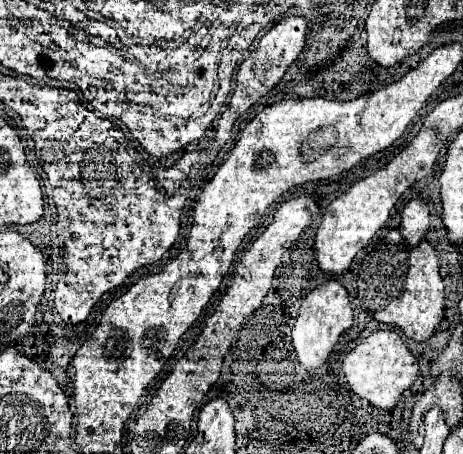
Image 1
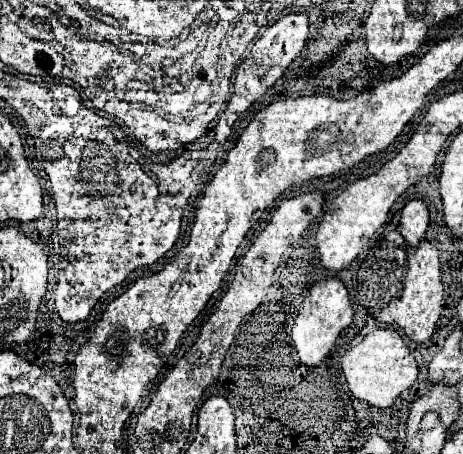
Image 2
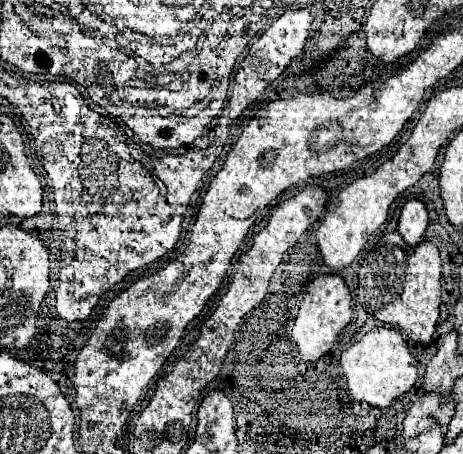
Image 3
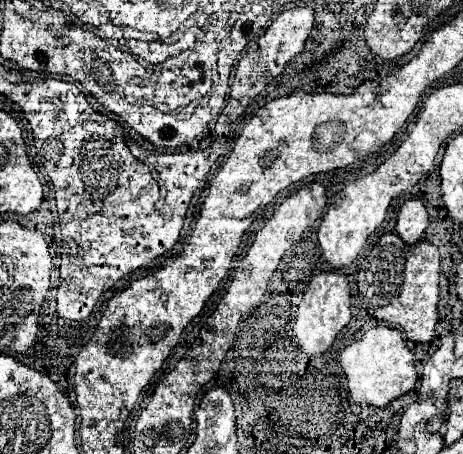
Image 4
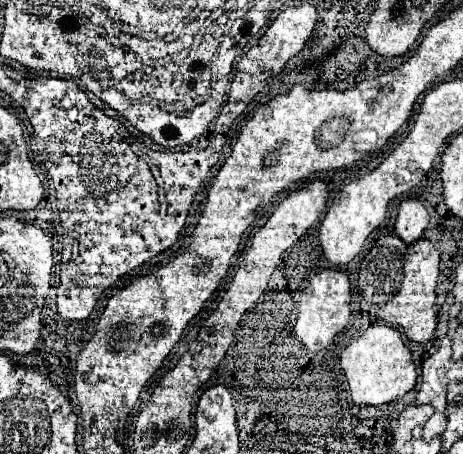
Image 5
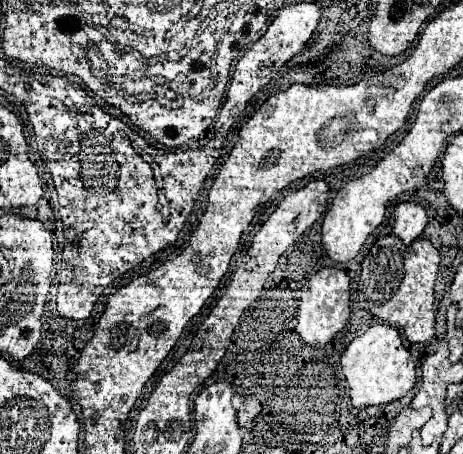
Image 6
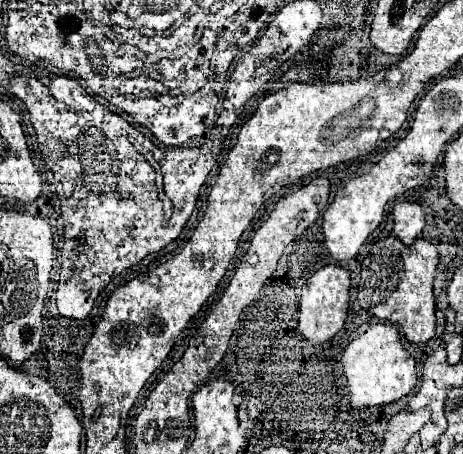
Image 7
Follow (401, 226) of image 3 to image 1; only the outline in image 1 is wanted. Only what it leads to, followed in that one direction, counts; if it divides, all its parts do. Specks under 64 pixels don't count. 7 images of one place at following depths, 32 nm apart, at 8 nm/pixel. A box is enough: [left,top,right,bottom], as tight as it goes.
[400,200,430,246]

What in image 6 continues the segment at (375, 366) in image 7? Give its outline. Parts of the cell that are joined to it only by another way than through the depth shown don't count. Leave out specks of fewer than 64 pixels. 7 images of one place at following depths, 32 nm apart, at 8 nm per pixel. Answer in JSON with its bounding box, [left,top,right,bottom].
[342,324,416,406]

